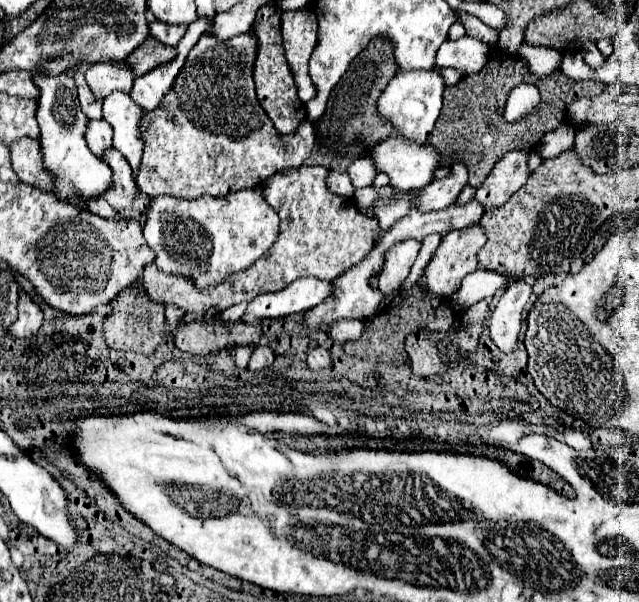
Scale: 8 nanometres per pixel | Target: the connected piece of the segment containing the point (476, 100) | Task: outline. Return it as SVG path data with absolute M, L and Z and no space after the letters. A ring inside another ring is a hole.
M495 54L487 60L479 74L463 76L455 86L447 86L443 92L443 108L435 122L435 128L427 140L427 144L435 146L443 152L445 166L455 162L459 156L469 168L469 182L471 186L479 188L487 174L493 170L495 162L503 158L503 154L511 150L533 150L539 146L543 134L559 128L565 122L565 110L571 102L579 98L597 96L605 84L589 80L589 82L573 82L563 72L555 72L549 78L537 80L529 74L529 70L511 54ZM519 84L535 84L541 92L539 110L531 116L521 118L515 124L509 124L503 118L505 102L509 92Z

